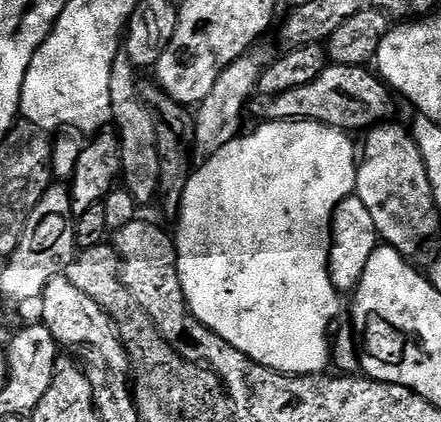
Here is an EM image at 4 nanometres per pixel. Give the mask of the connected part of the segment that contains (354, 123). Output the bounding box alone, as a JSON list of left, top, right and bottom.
[268,64,390,132]

